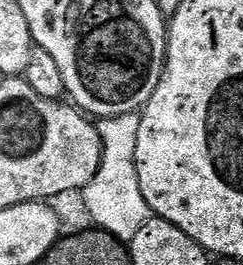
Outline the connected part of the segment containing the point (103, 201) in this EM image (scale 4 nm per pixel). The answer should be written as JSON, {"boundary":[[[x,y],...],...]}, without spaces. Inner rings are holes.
{"boundary":[[[134,112],[117,115],[112,119],[101,118],[97,122],[102,141],[102,161],[94,178],[82,191],[86,209],[95,221],[93,224],[125,243],[134,239],[152,215],[150,206],[140,191],[139,178],[136,176],[136,142],[141,120],[141,114]]]}

